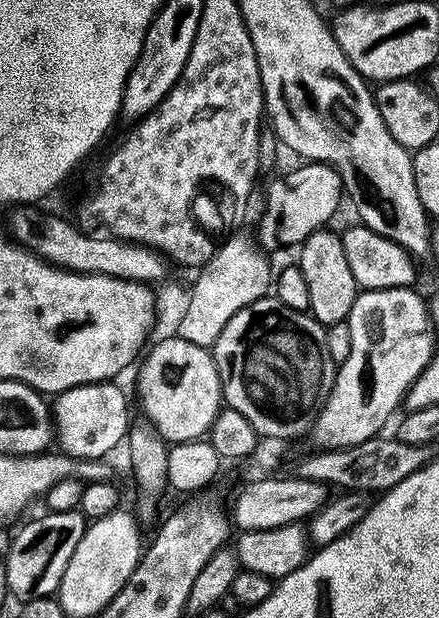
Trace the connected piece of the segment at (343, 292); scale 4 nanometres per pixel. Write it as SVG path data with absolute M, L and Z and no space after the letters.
M315 231L299 245L299 252L301 252L299 267L307 282L309 312L320 324L326 326L348 321L351 306L359 291L355 274L351 274L351 266L347 266L347 254L343 251L341 237L336 231L334 233L329 231Z

